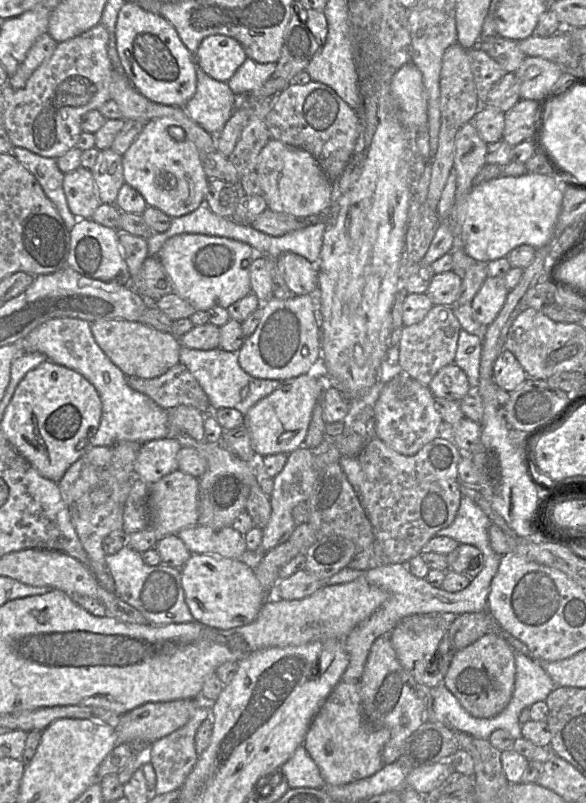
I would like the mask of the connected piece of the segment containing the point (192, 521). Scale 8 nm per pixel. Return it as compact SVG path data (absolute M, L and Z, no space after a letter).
M178 469L150 486L151 525L149 528L155 532L159 540L198 524L198 490L198 478Z

